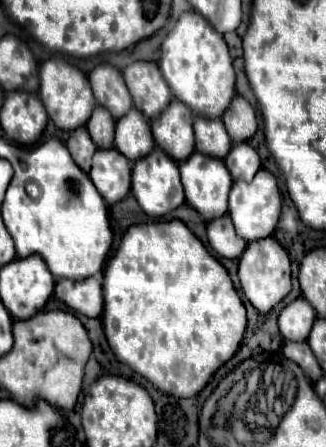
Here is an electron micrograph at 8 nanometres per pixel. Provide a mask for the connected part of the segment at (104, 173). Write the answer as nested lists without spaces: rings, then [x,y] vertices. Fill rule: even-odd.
[[[98,149],[92,157],[90,179],[106,203],[116,203],[130,191],[132,163],[118,149]]]

